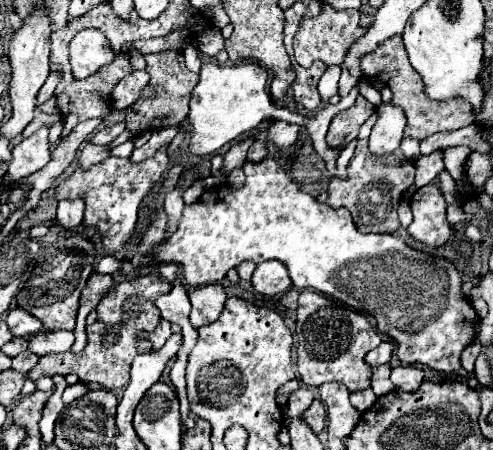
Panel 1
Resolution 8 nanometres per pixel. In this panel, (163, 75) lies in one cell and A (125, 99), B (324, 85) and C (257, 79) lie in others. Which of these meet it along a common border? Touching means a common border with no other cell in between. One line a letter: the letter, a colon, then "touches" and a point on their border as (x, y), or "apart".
A: touches (143, 89)
B: apart
C: touches (191, 94)

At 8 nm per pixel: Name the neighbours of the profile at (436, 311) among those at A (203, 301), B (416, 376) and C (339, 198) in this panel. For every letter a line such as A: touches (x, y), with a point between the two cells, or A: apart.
A: touches (206, 285)
B: touches (413, 364)
C: touches (354, 221)

